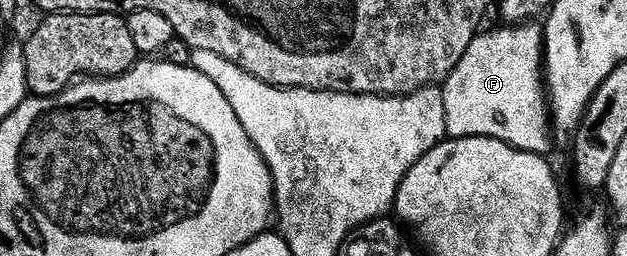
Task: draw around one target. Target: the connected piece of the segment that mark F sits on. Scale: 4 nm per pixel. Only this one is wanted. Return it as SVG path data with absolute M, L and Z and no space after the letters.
M524 22L502 26L503 28L495 28L492 32L487 32L488 30L480 31L479 35L475 37L474 42L469 46L469 50L465 50L465 58L461 58L461 62L457 62L457 66L451 71L449 78L443 81L441 85L445 98L445 126L447 127L448 137L488 136L526 152L550 153L551 140L547 137L547 128L549 132L549 100L545 95L545 32L540 25L539 28L537 25L538 23L535 22Z

